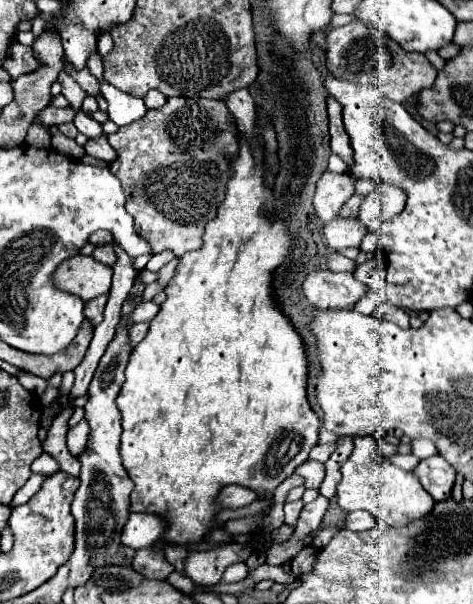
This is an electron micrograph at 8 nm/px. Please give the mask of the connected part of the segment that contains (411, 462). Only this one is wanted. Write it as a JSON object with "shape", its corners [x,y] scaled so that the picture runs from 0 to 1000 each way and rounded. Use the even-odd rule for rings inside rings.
{"shape":[[[839,752],[827,757],[820,757],[827,767],[846,773],[854,778],[869,780],[873,778],[886,767],[886,760],[882,757],[873,757],[873,753],[848,753]]]}

